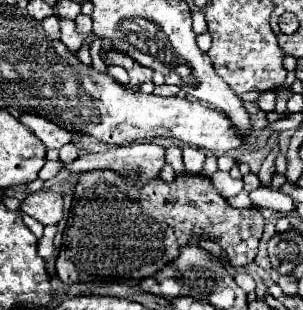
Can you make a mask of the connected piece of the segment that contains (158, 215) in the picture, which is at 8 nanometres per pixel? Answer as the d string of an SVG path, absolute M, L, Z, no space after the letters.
M96 169L82 173L76 189L74 203L68 215L68 223L62 235L62 249L56 259L56 275L66 283L122 283L130 285L132 281L142 281L152 277L164 265L168 265L184 245L194 245L196 239L212 239L222 245L228 253L232 267L244 267L254 261L258 251L258 241L262 237L264 217L260 209L234 209L228 201L214 189L210 177L182 173L176 175L172 183L162 179L152 179L152 183L136 185L130 179L124 179L108 169Z

